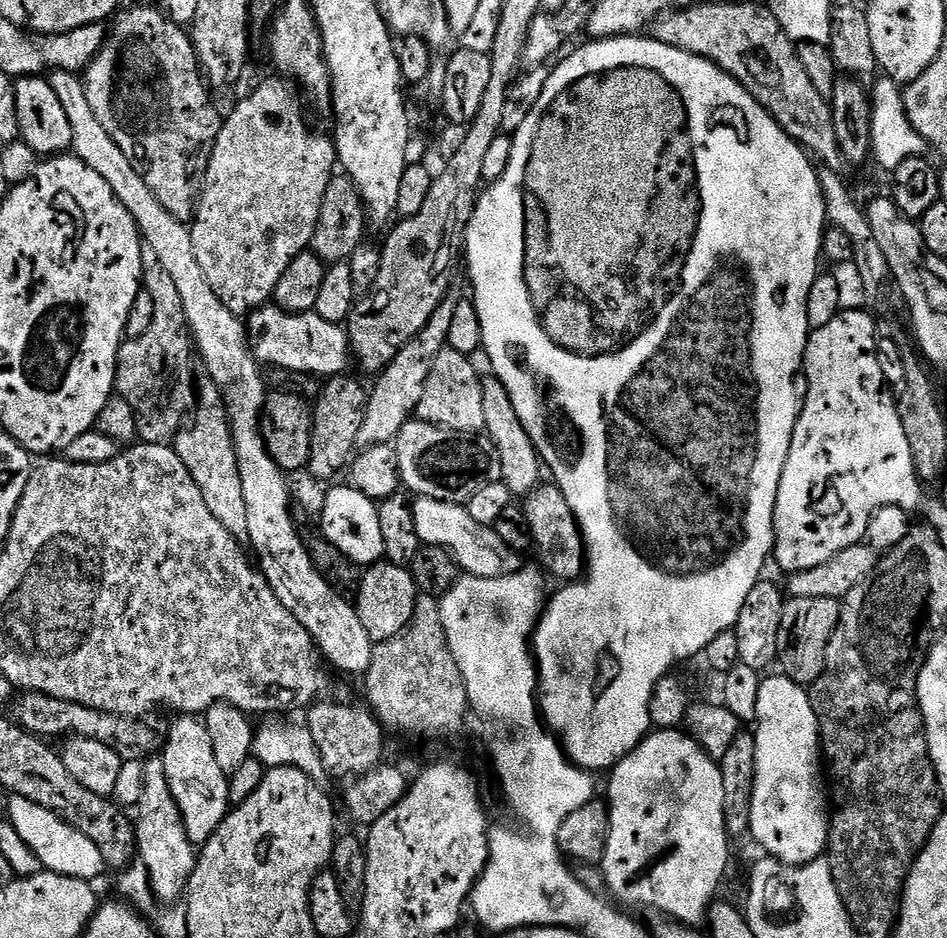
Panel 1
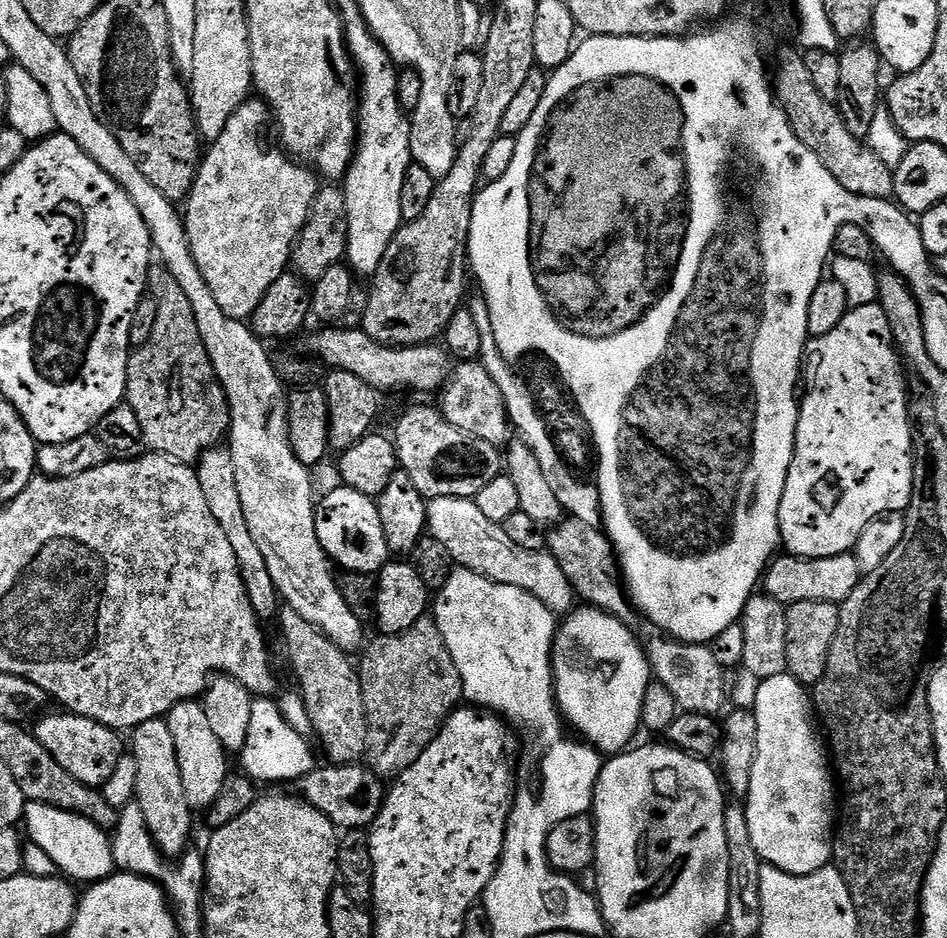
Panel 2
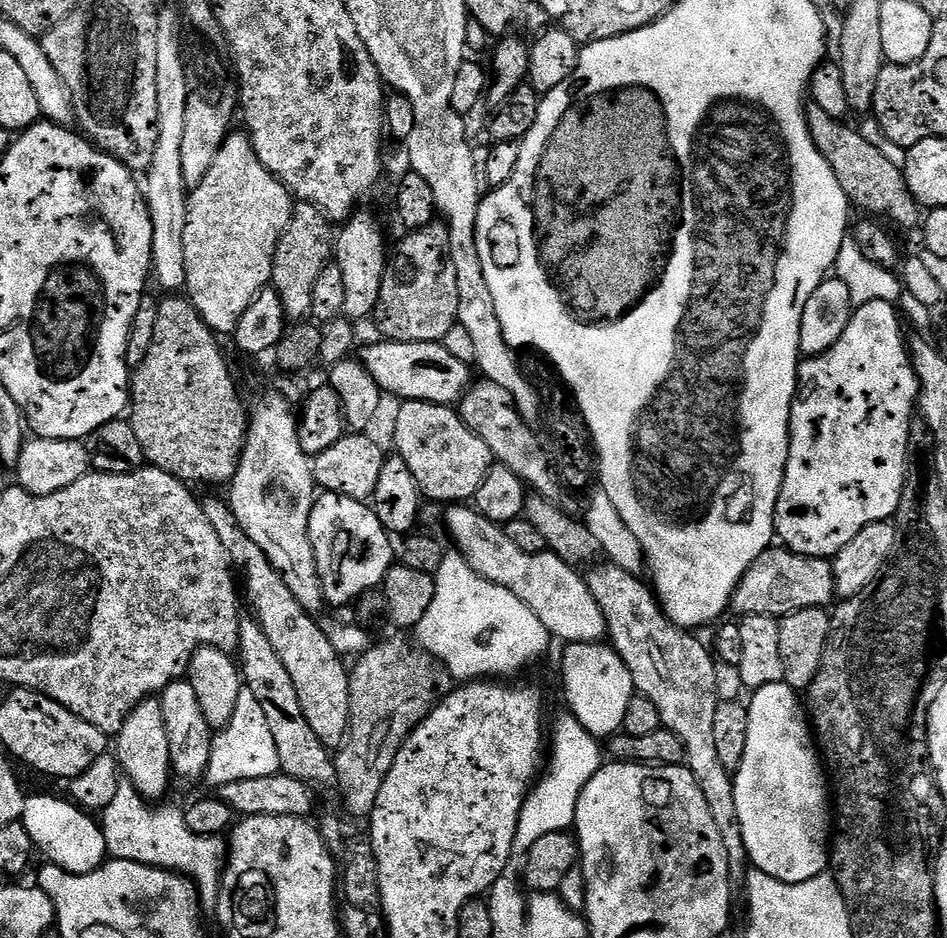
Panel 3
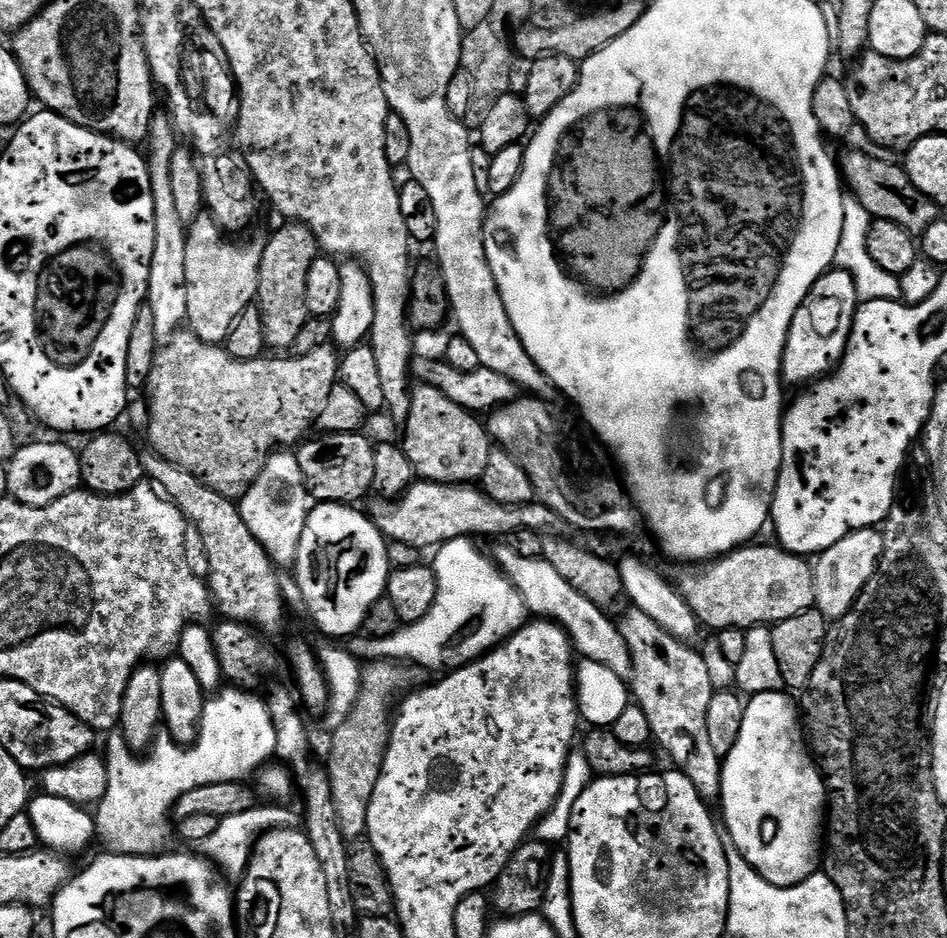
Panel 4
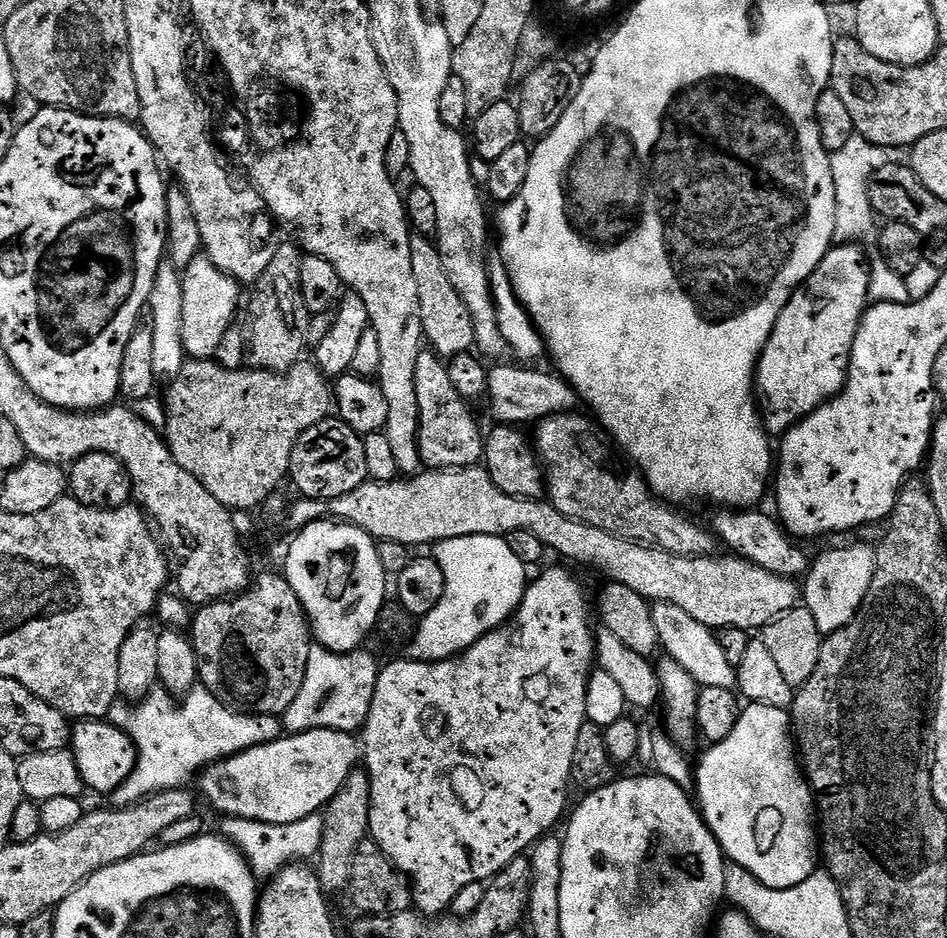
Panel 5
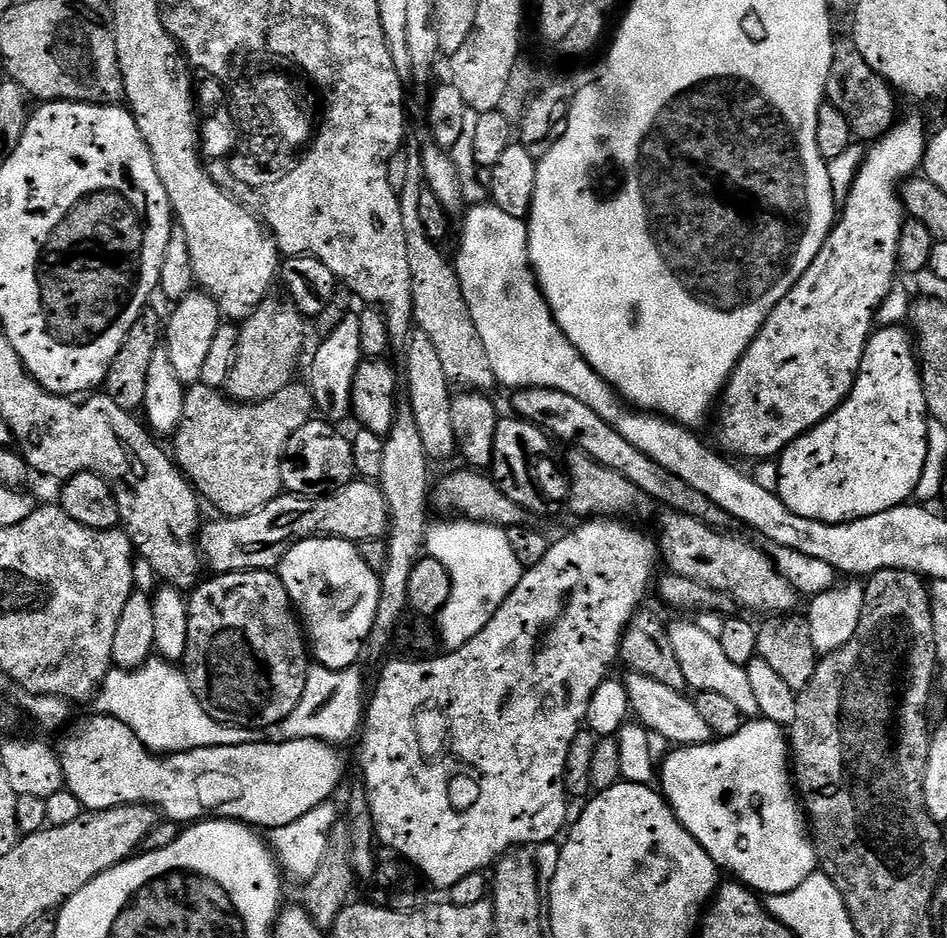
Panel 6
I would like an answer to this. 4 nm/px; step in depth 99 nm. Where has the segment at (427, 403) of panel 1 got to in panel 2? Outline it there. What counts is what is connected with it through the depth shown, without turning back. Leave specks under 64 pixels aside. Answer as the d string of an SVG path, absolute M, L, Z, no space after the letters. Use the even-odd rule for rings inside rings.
M476 360L457 363L449 371L448 379L445 380L443 388L439 389L439 396L438 407L446 418L446 422L450 422L450 426L458 426L458 430L482 438L497 446L509 443L508 411L498 386L494 386L494 378L490 378L490 374L485 370L483 364Z

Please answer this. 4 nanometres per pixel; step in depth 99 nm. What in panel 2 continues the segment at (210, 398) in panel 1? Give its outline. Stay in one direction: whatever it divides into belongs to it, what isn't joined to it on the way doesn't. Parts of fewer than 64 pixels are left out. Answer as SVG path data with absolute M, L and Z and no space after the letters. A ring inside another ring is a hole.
M213 446L207 452L200 454L195 469L198 482L202 486L202 495L210 506L210 514L214 514L214 522L222 526L222 534L226 534L226 539L230 541L230 547L234 549L234 558L238 558L238 570L242 574L242 582L246 588L250 606L261 618L272 615L275 617L278 612L278 607L276 608L278 593L274 586L274 578L270 578L266 558L262 550L258 550L258 542L254 542L254 536L250 534L250 528L246 526L246 518L242 514L242 500L238 498L238 490L234 482L234 462L231 452L227 447Z

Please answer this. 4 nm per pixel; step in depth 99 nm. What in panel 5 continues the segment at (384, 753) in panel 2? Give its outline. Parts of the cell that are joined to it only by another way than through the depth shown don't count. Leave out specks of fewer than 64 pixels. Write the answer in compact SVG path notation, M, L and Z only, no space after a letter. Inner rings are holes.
M355 770L342 783L342 788L334 794L333 798L323 809L324 829L322 842L318 853L320 865L315 865L314 871L323 886L325 893L343 893L350 882L350 870L354 858L360 852L360 845L369 839L368 823L370 822L370 777L367 771Z

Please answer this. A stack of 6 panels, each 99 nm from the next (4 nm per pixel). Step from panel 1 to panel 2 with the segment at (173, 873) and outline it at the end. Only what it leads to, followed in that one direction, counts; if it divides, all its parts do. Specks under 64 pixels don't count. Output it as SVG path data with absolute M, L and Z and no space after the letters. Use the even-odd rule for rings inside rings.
M161 718L142 722L142 726L131 729L132 748L130 754L137 766L137 786L134 803L142 810L142 818L148 827L156 849L165 858L176 858L189 847L188 835L192 832L194 809L186 802L186 790L182 787L182 770L178 770L178 750L174 750L174 734L170 734L167 719Z

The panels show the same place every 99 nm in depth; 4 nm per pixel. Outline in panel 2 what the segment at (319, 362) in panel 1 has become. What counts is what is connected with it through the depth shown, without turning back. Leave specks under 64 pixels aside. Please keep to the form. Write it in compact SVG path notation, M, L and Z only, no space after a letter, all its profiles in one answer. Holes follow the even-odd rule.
M324 326L308 340L307 351L315 359L323 362L329 369L358 374L366 386L376 389L377 393L385 394L391 388L413 388L416 392L432 392L443 388L445 380L448 379L450 371L450 356L443 347L436 348L435 343L418 344L415 348L390 348L387 344L379 344L370 334L366 334L363 327L344 328L345 326Z

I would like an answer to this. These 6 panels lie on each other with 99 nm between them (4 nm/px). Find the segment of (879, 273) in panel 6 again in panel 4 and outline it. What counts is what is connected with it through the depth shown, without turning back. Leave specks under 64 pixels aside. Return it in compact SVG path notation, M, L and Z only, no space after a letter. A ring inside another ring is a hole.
M829 270L814 282L814 286L806 294L802 306L794 314L794 320L790 322L790 330L784 347L784 357L780 367L780 375L785 385L800 384L808 386L813 382L829 375L844 357L848 349L848 336L852 332L852 323L856 317L858 301L856 299L854 278L846 271Z

